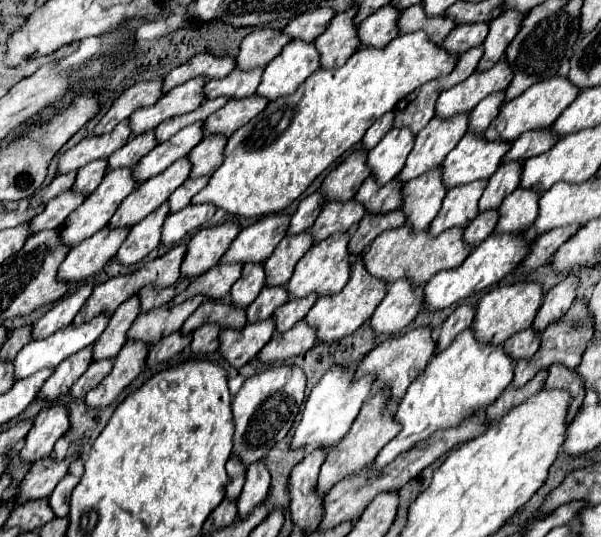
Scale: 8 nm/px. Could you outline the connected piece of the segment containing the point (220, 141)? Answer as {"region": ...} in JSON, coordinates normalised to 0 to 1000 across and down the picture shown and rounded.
{"region":[[[344,253],[344,257],[338,257],[311,291],[314,302],[318,302],[314,331],[331,331],[331,328],[354,324],[371,302],[374,268],[378,268],[374,253]]]}

